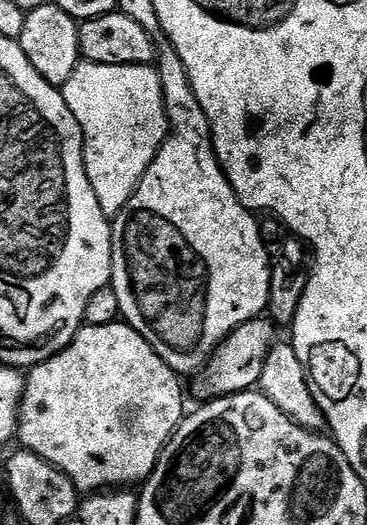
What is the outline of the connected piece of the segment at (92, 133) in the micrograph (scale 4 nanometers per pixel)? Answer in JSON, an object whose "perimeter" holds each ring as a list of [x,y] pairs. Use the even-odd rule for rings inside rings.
{"perimeter":[[[81,61],[76,71],[66,80],[62,93],[80,131],[84,133],[84,167],[86,176],[98,198],[102,212],[109,220],[130,200],[138,188],[142,176],[156,158],[164,137],[168,135],[168,118],[164,115],[164,97],[160,73],[155,65],[147,66],[111,66]]]}

